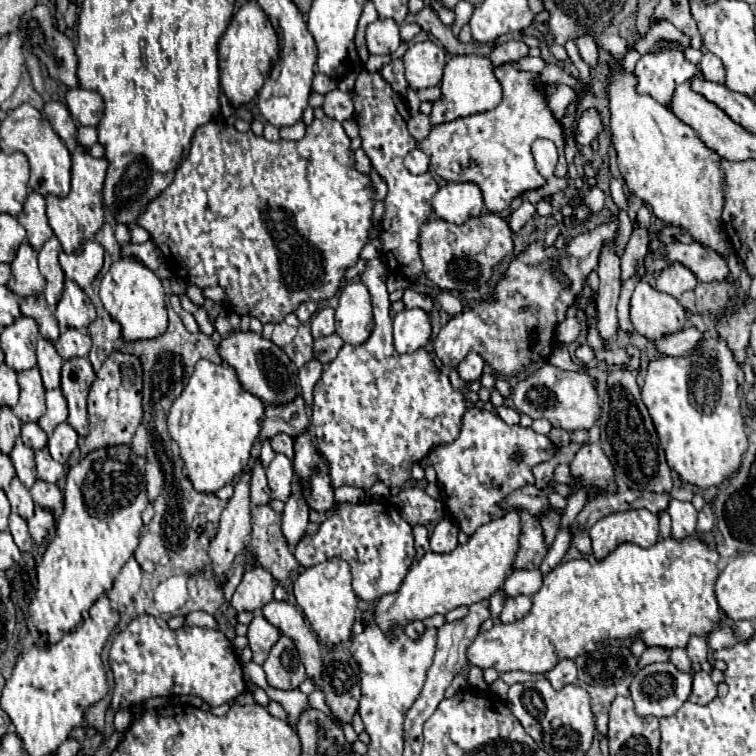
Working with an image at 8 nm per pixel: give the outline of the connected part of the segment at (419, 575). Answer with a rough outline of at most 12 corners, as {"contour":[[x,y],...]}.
{"contour":[[514,510],[450,554],[428,550],[366,626],[392,640],[502,588],[518,552]]}

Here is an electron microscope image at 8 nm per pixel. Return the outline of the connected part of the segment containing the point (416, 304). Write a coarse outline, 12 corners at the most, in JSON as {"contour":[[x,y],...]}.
{"contour":[[404,290],[406,308],[422,308],[432,314],[430,294]]}

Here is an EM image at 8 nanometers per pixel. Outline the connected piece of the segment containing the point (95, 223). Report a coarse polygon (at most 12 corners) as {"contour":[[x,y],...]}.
{"contour":[[80,144],[68,196],[46,196],[66,254],[104,224],[108,160]]}

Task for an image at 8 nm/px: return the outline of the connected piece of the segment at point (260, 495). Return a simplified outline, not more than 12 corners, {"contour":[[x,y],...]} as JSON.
{"contour":[[258,460],[252,468],[252,504],[268,504],[266,470]]}

